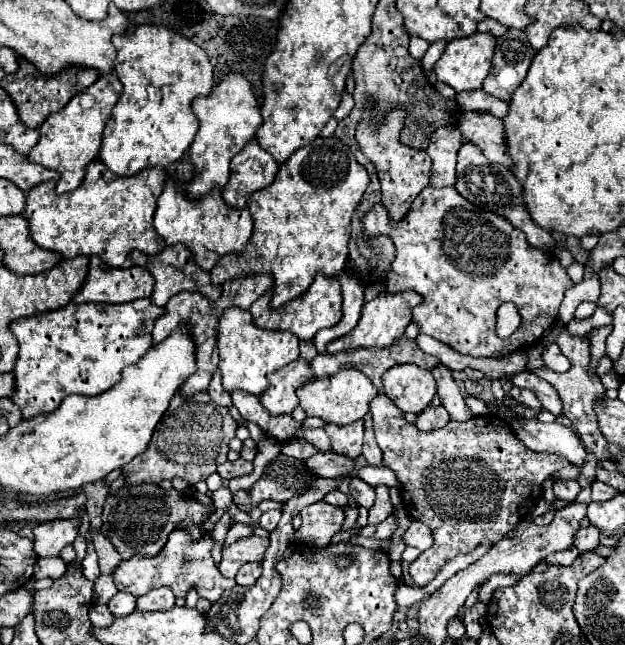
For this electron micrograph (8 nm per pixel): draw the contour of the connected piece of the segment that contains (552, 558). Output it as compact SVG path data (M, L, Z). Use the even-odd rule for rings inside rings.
M575 546L567 548L567 550L561 550L561 552L555 552L555 554L549 554L547 556L547 562L551 564L563 564L563 566L571 566L571 562L579 556L579 550L575 550Z

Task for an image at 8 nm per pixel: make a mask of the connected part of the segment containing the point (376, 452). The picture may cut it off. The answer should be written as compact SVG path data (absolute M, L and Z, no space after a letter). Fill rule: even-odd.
M369 412L363 416L363 422L365 422L365 444L363 444L363 456L365 456L365 460L367 460L369 464L377 466L377 464L381 464L381 456L383 456L383 454L381 454L377 442L375 442L375 436L373 436L373 422L371 422L371 414L369 414Z

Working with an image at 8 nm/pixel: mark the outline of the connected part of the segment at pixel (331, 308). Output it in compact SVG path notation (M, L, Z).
M317 274L315 280L313 280L313 284L309 286L309 290L305 294L301 294L295 300L289 300L287 304L283 304L279 308L271 308L271 296L273 296L273 290L267 290L249 308L251 314L253 314L253 320L255 320L255 324L259 328L289 330L295 336L299 336L299 340L311 340L317 330L335 326L341 320L341 286L339 286L339 280L335 276Z

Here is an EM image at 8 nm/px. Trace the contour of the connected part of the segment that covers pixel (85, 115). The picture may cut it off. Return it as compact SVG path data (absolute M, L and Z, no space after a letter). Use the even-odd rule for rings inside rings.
M115 72L101 74L93 86L89 86L85 92L71 98L71 102L63 110L51 114L41 124L41 128L39 128L41 138L39 138L37 146L31 148L27 158L29 158L29 162L41 164L41 166L61 174L61 180L57 182L57 194L67 194L83 182L87 164L99 156L103 128L109 122L111 110L117 104L121 92L123 92L123 86Z

